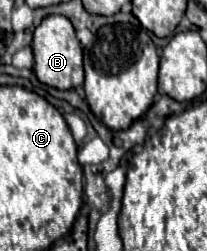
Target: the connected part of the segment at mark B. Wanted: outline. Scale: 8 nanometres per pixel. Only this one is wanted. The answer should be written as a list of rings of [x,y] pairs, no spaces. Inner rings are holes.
[[[64,16],[44,18],[42,24],[34,30],[32,50],[34,50],[34,74],[42,84],[52,86],[56,90],[70,90],[70,88],[82,86],[82,82],[84,82],[82,46],[78,42],[68,18],[64,18]]]

